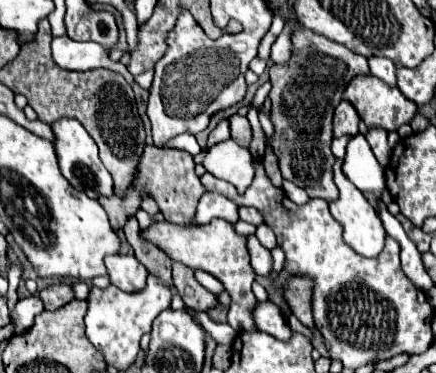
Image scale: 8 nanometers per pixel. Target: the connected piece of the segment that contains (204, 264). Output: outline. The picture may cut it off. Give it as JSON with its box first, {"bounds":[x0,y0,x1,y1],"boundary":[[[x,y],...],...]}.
{"bounds":[141,219,257,331],"boundary":[[[213,219],[205,227],[189,227],[189,225],[173,225],[173,223],[153,223],[147,231],[141,231],[147,239],[151,239],[159,249],[163,249],[173,261],[179,261],[191,269],[203,269],[217,277],[225,291],[231,295],[229,305],[229,325],[235,331],[253,331],[253,319],[249,319],[249,311],[253,311],[253,303],[257,303],[251,283],[255,281],[255,271],[249,263],[247,239],[237,235],[233,225],[225,219]]]}

